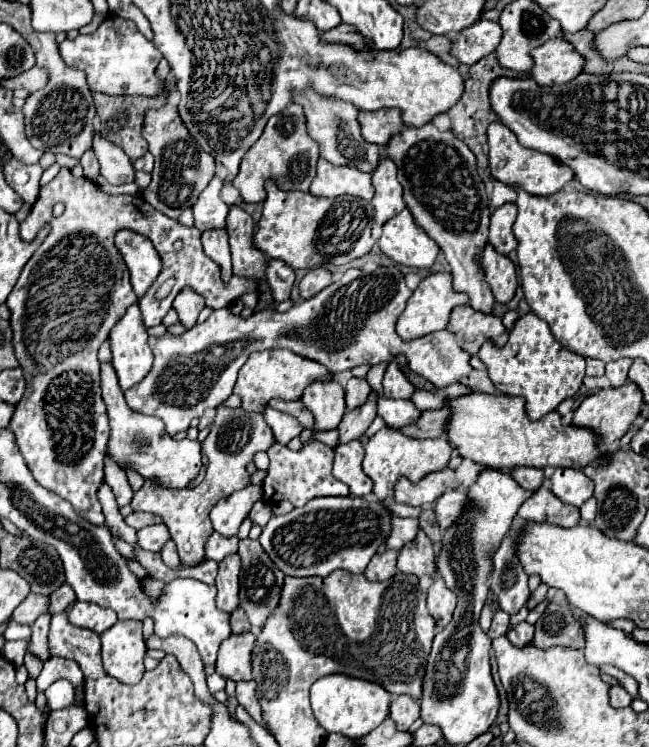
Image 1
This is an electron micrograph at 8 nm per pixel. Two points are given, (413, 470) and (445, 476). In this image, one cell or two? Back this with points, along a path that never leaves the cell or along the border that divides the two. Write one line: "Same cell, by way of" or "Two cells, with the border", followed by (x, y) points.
Two cells, with the border (393, 498), (395, 486), (397, 485), (398, 479), (406, 478), (409, 482), (419, 483), (427, 474), (440, 472), (441, 470), (444, 470), (447, 467)

